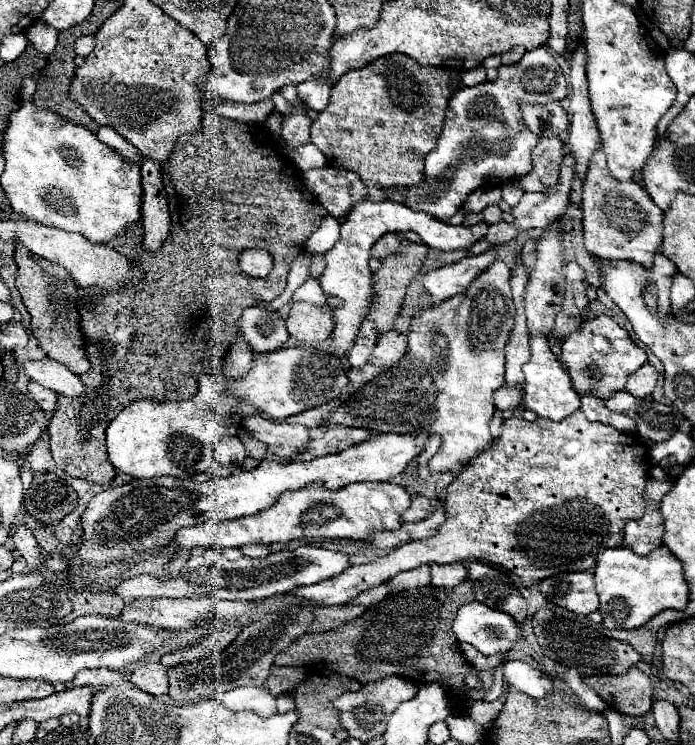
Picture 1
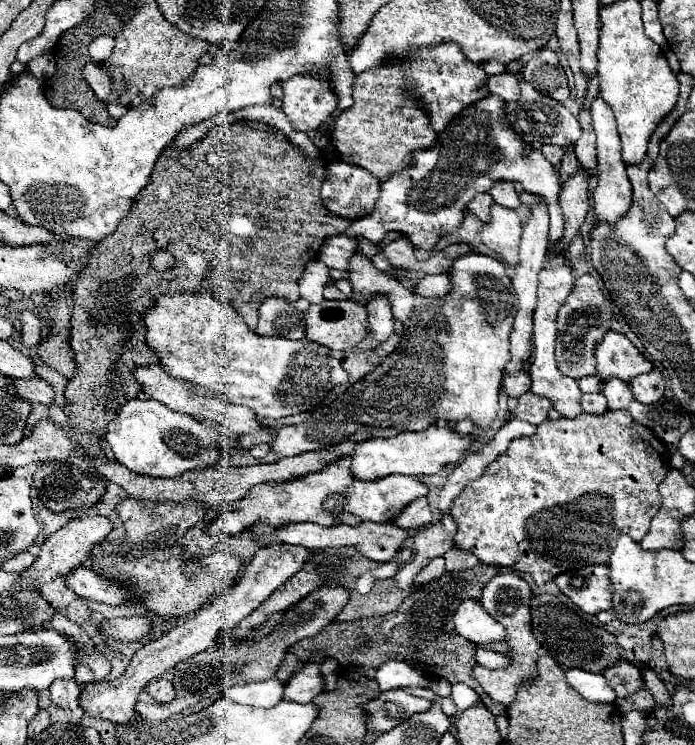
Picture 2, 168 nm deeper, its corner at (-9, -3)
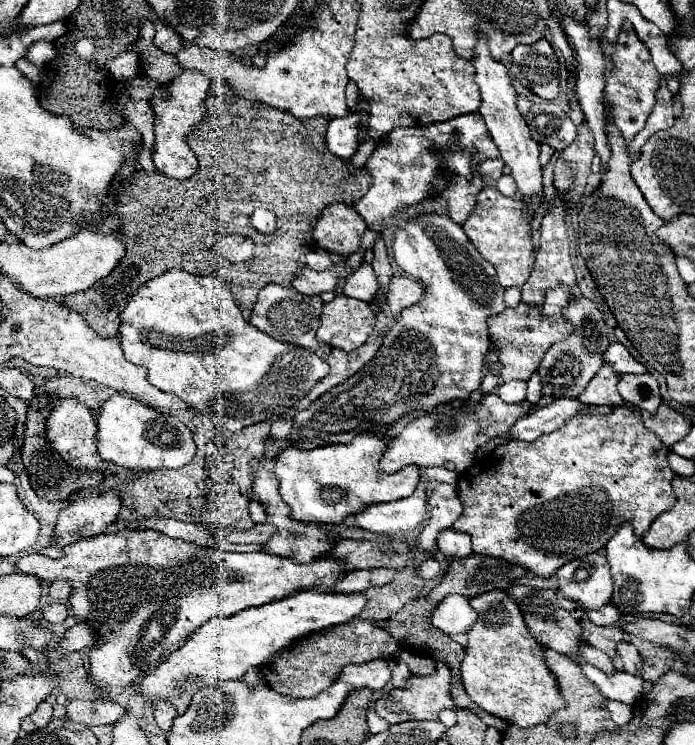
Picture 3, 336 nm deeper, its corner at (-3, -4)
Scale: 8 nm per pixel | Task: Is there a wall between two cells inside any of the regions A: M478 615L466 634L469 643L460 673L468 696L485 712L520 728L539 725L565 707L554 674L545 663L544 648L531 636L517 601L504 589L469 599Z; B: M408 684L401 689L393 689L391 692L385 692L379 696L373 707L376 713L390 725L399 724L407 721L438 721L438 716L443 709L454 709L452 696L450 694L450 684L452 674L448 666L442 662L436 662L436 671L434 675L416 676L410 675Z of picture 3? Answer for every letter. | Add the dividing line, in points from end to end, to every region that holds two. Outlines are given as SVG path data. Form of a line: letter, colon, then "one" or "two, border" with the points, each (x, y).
A: one
B: one

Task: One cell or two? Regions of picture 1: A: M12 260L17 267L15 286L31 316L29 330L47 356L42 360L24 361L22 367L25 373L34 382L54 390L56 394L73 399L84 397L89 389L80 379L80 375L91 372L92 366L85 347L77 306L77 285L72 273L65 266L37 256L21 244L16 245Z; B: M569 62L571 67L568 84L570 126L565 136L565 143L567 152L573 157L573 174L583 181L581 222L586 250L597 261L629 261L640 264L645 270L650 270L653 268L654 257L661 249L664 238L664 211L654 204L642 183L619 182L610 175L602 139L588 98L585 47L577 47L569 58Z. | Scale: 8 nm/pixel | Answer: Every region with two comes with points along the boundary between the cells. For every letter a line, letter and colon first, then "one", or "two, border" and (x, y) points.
A: two, border (46, 357), (60, 361), (79, 375)
B: two, border (601, 147), (590, 160), (583, 181)

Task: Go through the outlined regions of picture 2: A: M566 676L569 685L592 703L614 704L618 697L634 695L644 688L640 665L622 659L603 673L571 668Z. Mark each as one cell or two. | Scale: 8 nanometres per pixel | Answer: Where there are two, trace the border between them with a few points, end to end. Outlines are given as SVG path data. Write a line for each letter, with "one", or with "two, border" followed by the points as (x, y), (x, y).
A: two, border (603, 673), (608, 685), (618, 696)

